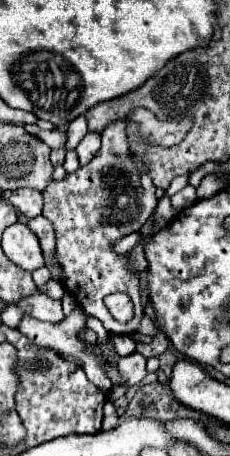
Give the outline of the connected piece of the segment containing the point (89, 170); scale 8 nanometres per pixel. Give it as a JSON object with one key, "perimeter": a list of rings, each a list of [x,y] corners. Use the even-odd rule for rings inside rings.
{"perimeter":[[[135,108],[129,112],[125,120],[109,122],[101,136],[101,148],[95,158],[81,166],[79,170],[67,174],[63,180],[51,180],[43,194],[43,216],[51,220],[55,228],[55,254],[53,262],[63,270],[61,282],[65,290],[79,302],[79,306],[99,318],[109,332],[115,334],[133,334],[143,318],[143,300],[141,300],[141,272],[137,272],[131,264],[131,254],[117,254],[113,250],[115,242],[131,232],[139,232],[143,224],[151,218],[157,194],[155,184],[147,172],[143,158],[129,154],[127,140],[127,120],[135,120],[141,124],[141,132],[151,136],[151,142],[173,146],[181,142],[183,134],[189,130],[189,120],[185,122],[159,122],[155,114],[147,108]],[[113,292],[125,292],[131,296],[135,304],[135,316],[131,322],[117,322],[107,310],[103,298]]]}

